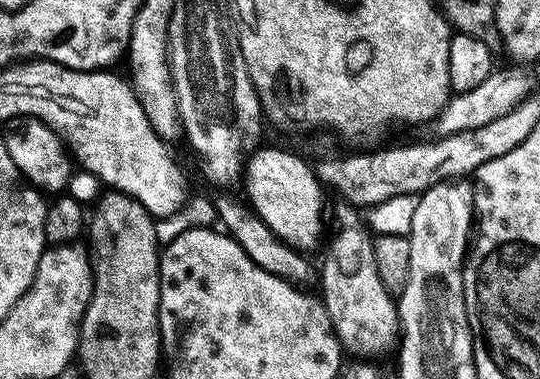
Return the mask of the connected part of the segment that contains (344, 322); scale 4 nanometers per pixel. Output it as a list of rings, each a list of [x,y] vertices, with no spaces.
[[[337,202],[336,232],[328,243],[324,264],[318,267],[320,287],[324,290],[322,302],[328,311],[341,348],[352,357],[384,355],[395,348],[400,330],[400,312],[397,300],[382,283],[374,259],[373,236],[361,212],[351,203]]]

